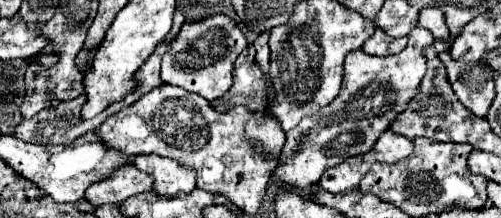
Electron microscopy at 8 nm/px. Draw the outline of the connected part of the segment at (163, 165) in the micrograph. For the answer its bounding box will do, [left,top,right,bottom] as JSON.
[133,154,195,198]

